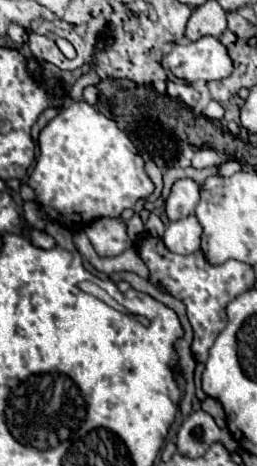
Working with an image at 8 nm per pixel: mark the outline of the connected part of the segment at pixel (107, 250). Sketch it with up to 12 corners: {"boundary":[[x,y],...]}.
{"boundary":[[95,219],[85,233],[101,257],[131,247],[123,219]]}

